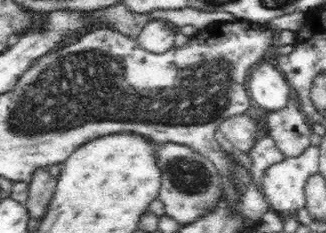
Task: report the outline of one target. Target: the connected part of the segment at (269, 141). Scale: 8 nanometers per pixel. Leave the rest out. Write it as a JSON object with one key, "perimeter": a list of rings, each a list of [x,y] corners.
{"perimeter":[[[271,136],[255,140],[255,143],[245,156],[248,164],[252,167],[252,179],[259,191],[261,191],[263,174],[268,167],[273,162],[278,162],[285,158],[281,150],[277,147],[277,142]]]}

